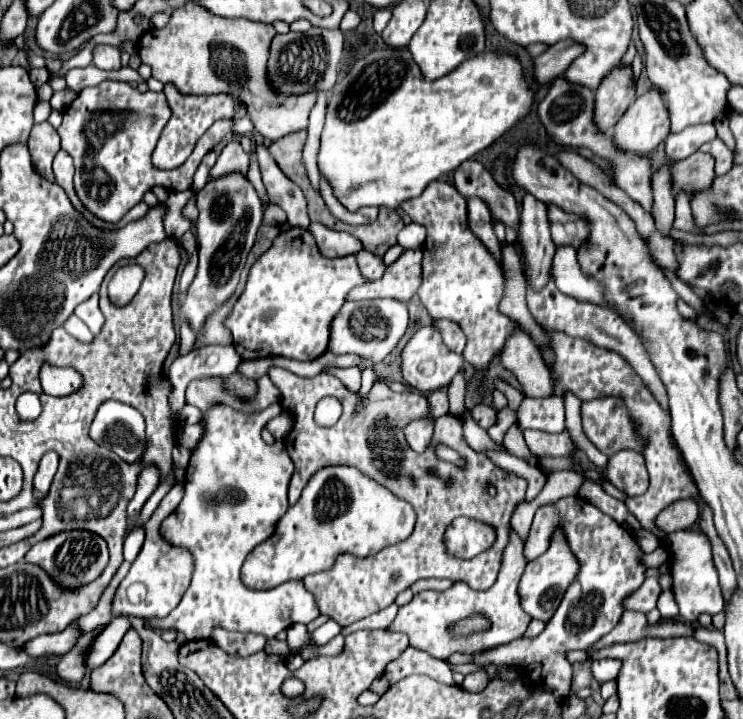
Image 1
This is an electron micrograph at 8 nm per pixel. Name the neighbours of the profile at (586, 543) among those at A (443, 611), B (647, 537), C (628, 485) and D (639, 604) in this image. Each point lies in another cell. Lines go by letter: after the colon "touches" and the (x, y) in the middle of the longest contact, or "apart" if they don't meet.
A: touches (485, 650)
B: touches (638, 544)
C: apart
D: touches (630, 593)

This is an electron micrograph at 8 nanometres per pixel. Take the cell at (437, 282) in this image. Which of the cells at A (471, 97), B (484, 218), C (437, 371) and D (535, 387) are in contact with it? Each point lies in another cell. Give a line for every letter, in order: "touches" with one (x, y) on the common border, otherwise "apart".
A: touches (420, 193)
B: touches (478, 237)
C: touches (470, 363)
D: touches (506, 339)

